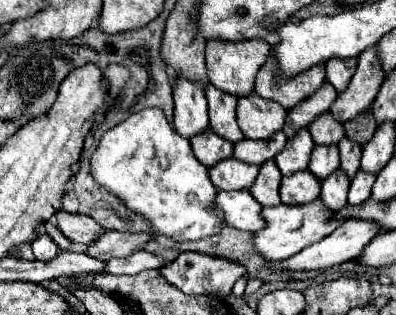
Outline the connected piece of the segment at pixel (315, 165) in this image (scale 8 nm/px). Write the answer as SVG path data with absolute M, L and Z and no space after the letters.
M316 145L314 147L314 153L310 157L310 165L308 165L308 171L318 177L320 181L330 177L336 169L340 167L340 159L338 159L338 147L336 145Z

